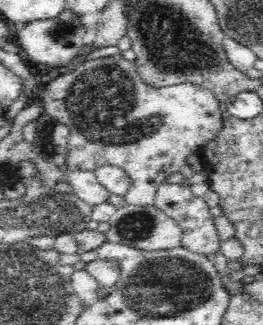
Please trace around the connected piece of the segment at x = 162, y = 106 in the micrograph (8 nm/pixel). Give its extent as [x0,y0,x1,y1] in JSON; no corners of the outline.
[42,53,224,205]

